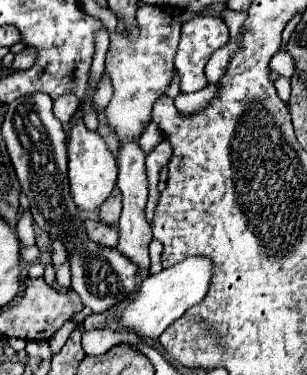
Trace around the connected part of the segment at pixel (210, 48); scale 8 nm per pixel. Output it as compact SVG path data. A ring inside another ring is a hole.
M195 16L181 26L181 40L175 52L175 70L181 74L181 92L197 92L207 86L205 64L215 50L223 48L229 42L229 30L225 22L217 16Z

